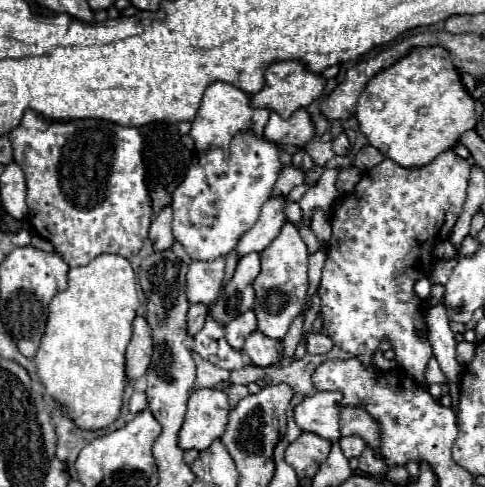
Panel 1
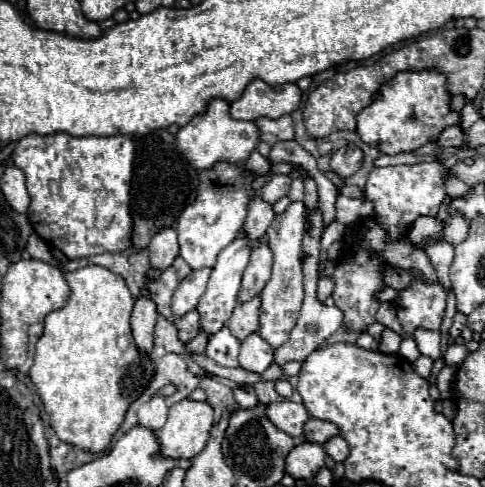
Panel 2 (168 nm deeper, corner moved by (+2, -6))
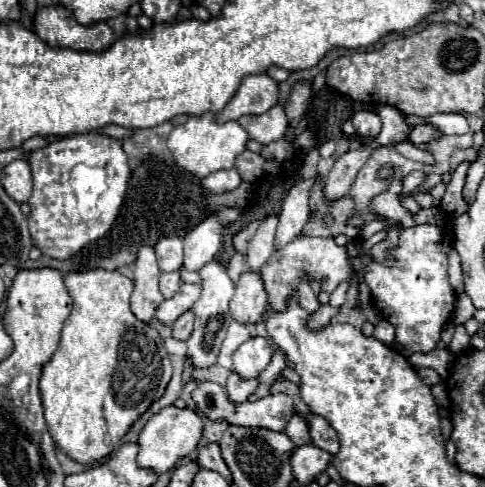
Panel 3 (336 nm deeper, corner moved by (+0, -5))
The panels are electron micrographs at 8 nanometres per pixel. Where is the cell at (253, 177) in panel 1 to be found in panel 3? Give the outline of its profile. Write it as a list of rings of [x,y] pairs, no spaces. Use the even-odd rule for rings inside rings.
[[[211,215],[203,223],[199,223],[185,237],[183,267],[187,271],[199,271],[207,261],[215,259],[217,251],[221,249],[221,237],[223,237],[223,225],[217,215]]]

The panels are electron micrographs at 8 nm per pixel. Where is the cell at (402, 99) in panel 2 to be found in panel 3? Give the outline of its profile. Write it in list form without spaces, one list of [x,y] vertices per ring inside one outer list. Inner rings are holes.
[[[357,111],[351,121],[353,121],[357,135],[361,135],[361,137],[375,137],[381,131],[381,119],[379,119],[379,115],[375,115],[371,111]]]

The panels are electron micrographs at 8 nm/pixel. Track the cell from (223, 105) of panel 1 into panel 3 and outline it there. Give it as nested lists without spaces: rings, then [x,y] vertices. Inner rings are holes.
[[[207,111],[203,115],[191,115],[185,123],[177,125],[171,135],[167,137],[167,147],[175,157],[175,163],[189,171],[191,175],[203,179],[215,171],[221,169],[233,169],[235,157],[245,151],[249,135],[247,131],[237,123],[237,121],[227,121],[227,123],[217,123],[215,117]]]

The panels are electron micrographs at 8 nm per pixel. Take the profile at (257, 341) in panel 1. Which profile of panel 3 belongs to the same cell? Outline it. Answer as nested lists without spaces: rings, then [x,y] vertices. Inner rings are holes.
[[[251,337],[233,355],[233,371],[245,379],[259,377],[259,373],[269,365],[273,347],[265,337]]]

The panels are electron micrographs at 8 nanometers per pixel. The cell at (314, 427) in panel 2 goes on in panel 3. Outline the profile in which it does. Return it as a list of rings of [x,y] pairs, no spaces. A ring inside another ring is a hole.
[[[293,415],[291,421],[287,421],[285,435],[287,435],[297,447],[299,447],[299,445],[307,445],[307,443],[311,443],[307,421],[305,421],[301,415]]]

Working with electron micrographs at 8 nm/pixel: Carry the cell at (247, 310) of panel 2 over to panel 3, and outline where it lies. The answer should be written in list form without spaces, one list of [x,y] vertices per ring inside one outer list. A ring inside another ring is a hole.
[[[243,271],[235,285],[235,295],[231,299],[229,313],[233,315],[235,321],[253,325],[263,319],[263,313],[267,313],[267,309],[269,309],[269,301],[261,273]]]

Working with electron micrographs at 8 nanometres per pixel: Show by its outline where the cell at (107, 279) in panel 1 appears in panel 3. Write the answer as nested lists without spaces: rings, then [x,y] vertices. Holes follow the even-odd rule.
[[[95,269],[95,271],[85,271],[85,273],[67,273],[65,275],[65,287],[69,291],[69,295],[73,297],[73,309],[69,313],[69,317],[65,319],[63,323],[63,329],[61,329],[61,343],[57,347],[57,351],[53,353],[51,361],[43,367],[43,375],[41,375],[41,399],[43,399],[43,407],[45,407],[45,421],[47,421],[47,429],[53,437],[53,441],[57,443],[57,447],[71,459],[75,459],[77,463],[95,463],[103,457],[107,457],[115,447],[117,443],[123,439],[123,435],[129,431],[129,427],[151,407],[153,401],[161,399],[161,395],[165,393],[165,387],[171,379],[171,361],[169,361],[169,355],[165,351],[165,345],[163,345],[163,339],[159,335],[159,331],[153,327],[153,325],[147,325],[143,321],[139,321],[133,311],[129,309],[129,297],[133,293],[133,281],[127,279],[123,273],[119,271],[103,271],[103,269]]]

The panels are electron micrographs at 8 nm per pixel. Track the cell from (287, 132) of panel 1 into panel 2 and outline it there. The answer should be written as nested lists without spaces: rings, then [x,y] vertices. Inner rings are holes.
[[[281,116],[279,120],[269,120],[269,118],[259,118],[255,120],[261,132],[261,140],[273,146],[277,140],[293,140],[295,130],[293,130],[293,120],[291,116]]]

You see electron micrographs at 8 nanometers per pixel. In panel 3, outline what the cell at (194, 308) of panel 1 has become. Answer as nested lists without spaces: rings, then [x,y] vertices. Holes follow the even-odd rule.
[[[185,311],[185,313],[173,323],[173,337],[185,341],[185,339],[191,335],[191,331],[193,331],[193,319],[195,319],[195,315],[193,315],[191,311]]]

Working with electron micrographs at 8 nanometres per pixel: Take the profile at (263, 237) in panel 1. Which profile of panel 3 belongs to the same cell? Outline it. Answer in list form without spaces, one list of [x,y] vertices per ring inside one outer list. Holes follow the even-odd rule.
[[[209,261],[201,271],[201,287],[203,293],[197,299],[197,303],[193,305],[193,313],[195,313],[195,329],[191,333],[191,337],[187,339],[187,357],[191,359],[195,369],[207,369],[213,367],[217,363],[217,355],[229,325],[229,301],[233,297],[233,281],[227,275],[227,269],[223,265],[219,265],[219,261]]]

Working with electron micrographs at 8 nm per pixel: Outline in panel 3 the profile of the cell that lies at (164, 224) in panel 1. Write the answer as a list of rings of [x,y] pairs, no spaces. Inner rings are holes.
[[[165,237],[155,245],[161,271],[179,271],[183,265],[183,241],[179,237]]]

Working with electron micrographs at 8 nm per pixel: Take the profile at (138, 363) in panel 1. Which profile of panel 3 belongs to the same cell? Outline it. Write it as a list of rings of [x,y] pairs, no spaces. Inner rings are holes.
[[[149,245],[139,247],[135,261],[135,291],[131,295],[131,311],[145,323],[151,323],[155,317],[157,305],[163,301],[159,293],[159,265],[155,257],[155,249]]]

